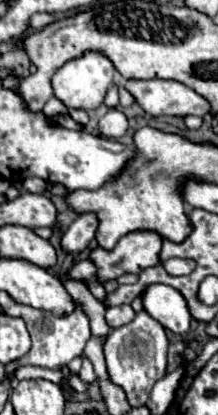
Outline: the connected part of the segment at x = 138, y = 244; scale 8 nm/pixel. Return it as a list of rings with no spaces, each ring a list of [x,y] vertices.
[[[128,233],[110,251],[94,247],[88,259],[96,265],[96,281],[104,285],[124,273],[140,273],[142,269],[156,265],[160,245],[162,237],[156,233]]]

